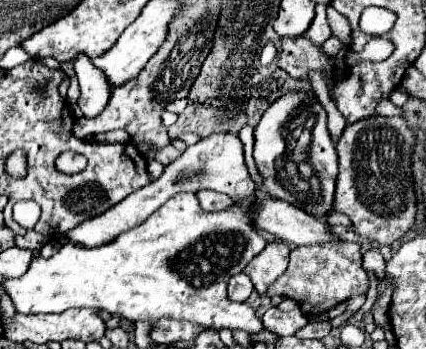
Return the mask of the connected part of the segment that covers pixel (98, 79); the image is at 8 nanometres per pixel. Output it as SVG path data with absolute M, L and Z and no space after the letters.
M84 53L76 55L74 59L74 71L80 83L80 99L78 99L78 107L84 113L84 117L94 117L98 115L110 97L110 87L108 87L108 79L104 79L104 73L94 67L92 59Z

